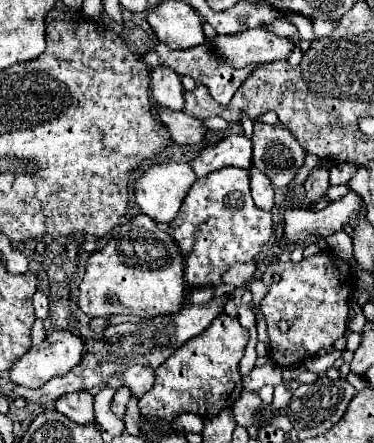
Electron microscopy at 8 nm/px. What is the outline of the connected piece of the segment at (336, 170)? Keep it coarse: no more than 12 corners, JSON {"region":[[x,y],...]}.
{"region":[[353,164],[331,166],[331,186],[347,184],[357,166]]}

